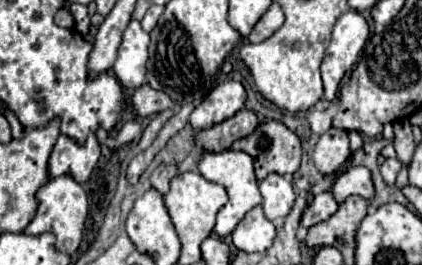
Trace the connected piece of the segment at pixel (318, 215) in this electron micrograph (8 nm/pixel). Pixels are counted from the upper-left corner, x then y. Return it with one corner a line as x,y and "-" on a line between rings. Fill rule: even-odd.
321,192
321,194
317,194
317,196
313,198
313,202
309,202
309,206
305,208
305,212
303,212
303,216
301,216
301,226
309,228
309,226
313,226
313,224
319,224
319,222
331,218
331,216
337,212
337,208
339,208
339,204
337,204
337,200
333,198
333,194
331,194
331,192

